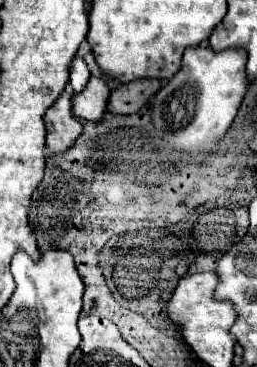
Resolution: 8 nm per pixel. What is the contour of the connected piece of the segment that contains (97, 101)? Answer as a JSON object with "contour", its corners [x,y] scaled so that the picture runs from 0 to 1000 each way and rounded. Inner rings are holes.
{"contour":[[[358,207],[350,223],[342,223],[342,234],[335,234],[335,245],[319,256],[296,256],[280,267],[280,305],[304,322],[381,332],[420,305],[412,300],[420,267],[428,267],[420,229],[405,218],[381,218],[381,213]]]}

